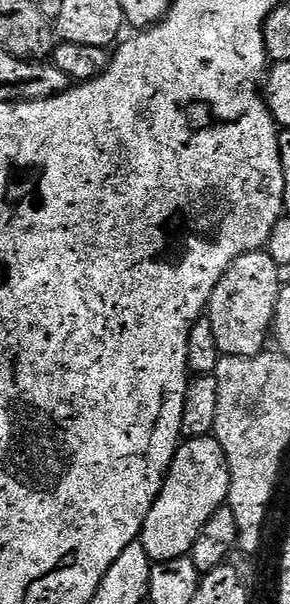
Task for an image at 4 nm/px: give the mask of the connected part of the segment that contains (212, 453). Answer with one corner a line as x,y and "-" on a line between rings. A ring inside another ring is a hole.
212,436
184,440
177,448
172,464
164,476
164,485
160,491
160,497
154,502
150,514
146,514
146,522
140,531
138,542
144,547
149,558
155,562
157,560
173,560
189,555
198,534
202,534
202,526
206,526
206,522
210,522
212,515
227,505
229,490
230,474
220,443

